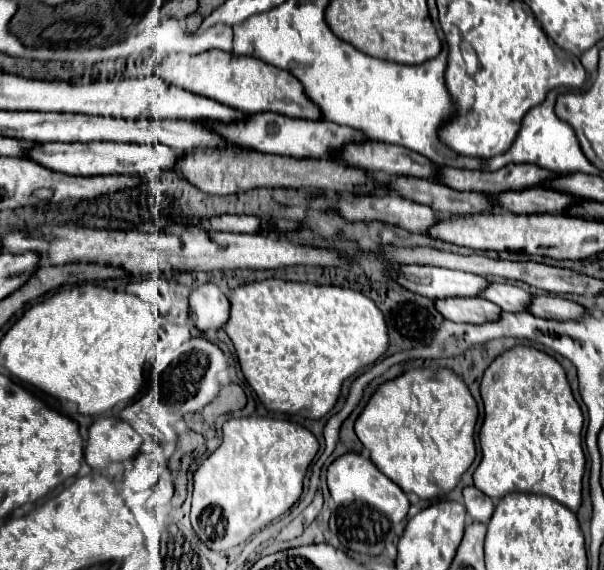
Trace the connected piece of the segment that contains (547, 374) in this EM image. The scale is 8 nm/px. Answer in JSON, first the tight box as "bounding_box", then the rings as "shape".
{"bounding_box":[473,347,585,513],"shape":[[[513,347],[509,351],[505,351],[503,355],[499,355],[489,369],[483,375],[481,381],[481,395],[483,395],[483,403],[485,403],[485,421],[481,427],[481,449],[483,449],[483,459],[473,475],[475,479],[475,487],[481,489],[485,495],[489,495],[493,501],[503,499],[507,493],[535,493],[535,495],[547,495],[551,499],[557,499],[561,505],[573,509],[577,513],[577,509],[581,507],[581,491],[583,491],[583,473],[585,473],[585,455],[583,455],[583,447],[581,447],[581,429],[583,429],[583,413],[579,403],[575,401],[571,387],[567,383],[565,371],[563,367],[547,353],[533,349],[533,347]]]}

